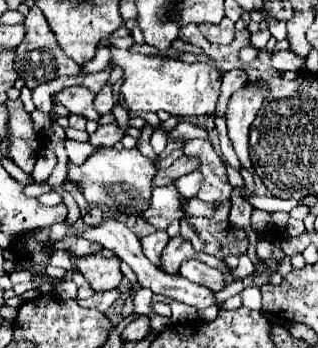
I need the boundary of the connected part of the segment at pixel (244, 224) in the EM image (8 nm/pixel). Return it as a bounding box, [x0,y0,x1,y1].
[228,188,259,260]

